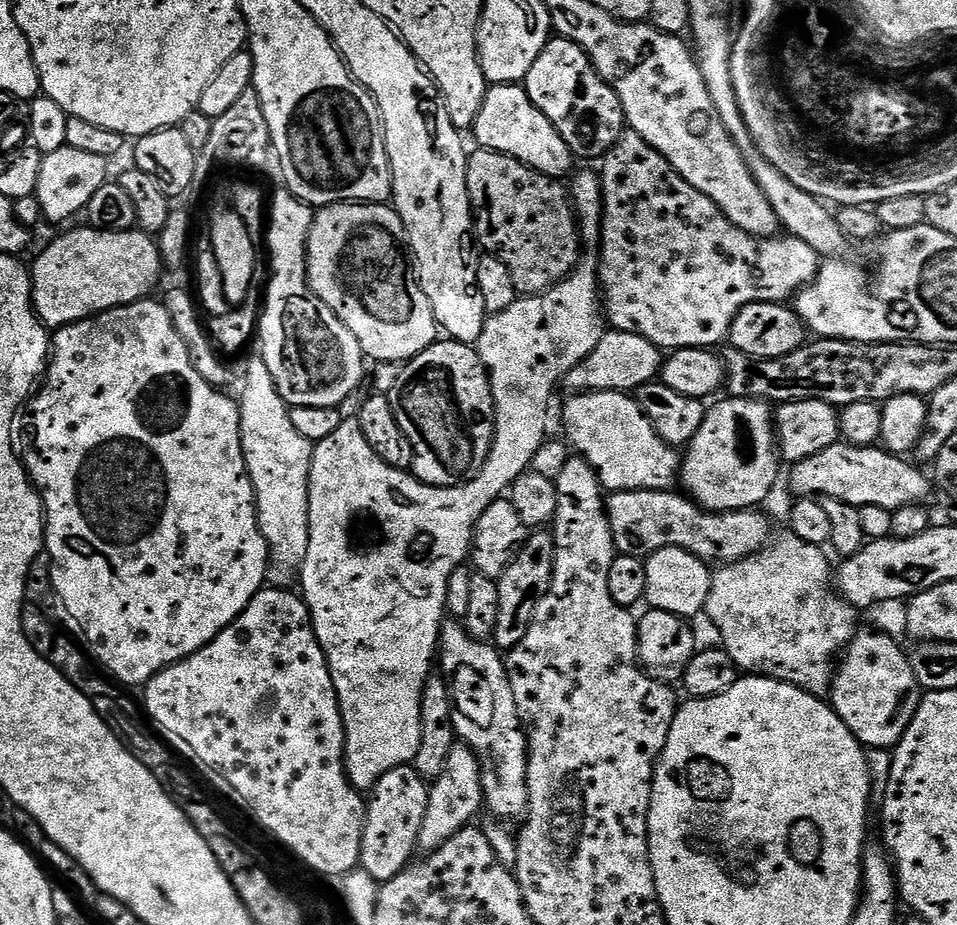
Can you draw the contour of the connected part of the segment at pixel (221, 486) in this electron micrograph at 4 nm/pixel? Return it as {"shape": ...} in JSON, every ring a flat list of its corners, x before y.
{"shape":[[156,298,135,300,132,304,100,312,96,316,91,316,89,320,79,320,73,324,67,324,55,329,50,336,50,359,46,369,47,380,48,385,44,389,41,387,30,400,30,408,32,404,32,429,29,430,28,437,24,440,24,448,22,444,22,459,24,468,27,470,30,479,32,479,32,485,35,486,36,491,39,492,40,497,44,500,44,548,48,553,48,557,52,560,52,581,56,587,56,599,62,605,62,608,64,604,69,618,80,627,80,632,84,635,85,641,83,640,83,643,86,645,87,651,91,653,95,663,105,673,108,671,114,679,121,680,124,684,140,684,139,686,144,686,147,685,148,681,153,680,164,668,168,668,171,664,176,664,179,660,185,660,186,657,193,656,198,650,206,647,223,628,231,626,243,614,249,602,265,587,270,567,270,553,268,544,262,538,260,527,258,526,256,495,254,494,252,479,246,470,246,462,242,454,240,405,233,397,231,400,230,397,223,396,220,393,223,391,219,387,207,384,202,378,202,374,198,374,198,370,194,370,194,366,190,362,188,348,182,342,182,338,170,318,167,306,159,299,156,300]]}

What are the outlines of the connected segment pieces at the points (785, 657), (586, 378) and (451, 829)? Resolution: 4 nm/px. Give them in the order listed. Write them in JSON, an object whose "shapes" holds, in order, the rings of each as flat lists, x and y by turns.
{"shapes":[[[791,534,778,536,769,543,767,548,760,552,755,552,753,556,747,556,746,559,739,560,733,564,717,567,712,572,712,585,710,586,708,601,704,603,704,612,706,616,712,619,712,624,716,627,717,634,720,635,721,641,719,640,719,643,724,651,730,654,730,658,736,663,736,667,741,673,765,676,771,680,780,680,783,684,793,684,802,690,806,690,811,696,824,698,831,693,834,665,837,663,838,657,848,647,848,644,858,631,858,625,856,625,858,612,857,609,844,600,843,596,838,594,837,589,834,587,834,568,833,565,828,565,828,560,824,557,825,549,821,545,802,542,802,538]],[[608,330,598,342,598,346,594,346,594,350,590,350,590,354,586,358,582,358,582,362,578,362,578,366,574,366,574,370,568,372,566,385,568,384,569,389,567,391,572,394,582,392,627,392,632,394,642,385,653,383,661,372,662,352,656,345,638,334]],[[457,742,450,750,450,758,446,758,446,766,438,779,431,781,428,790,428,809,426,818,422,818,422,830,416,839,419,851,427,854,442,842,454,838,458,830,469,827,472,820,485,807,484,791,480,782,480,763,478,758,463,742]]]}

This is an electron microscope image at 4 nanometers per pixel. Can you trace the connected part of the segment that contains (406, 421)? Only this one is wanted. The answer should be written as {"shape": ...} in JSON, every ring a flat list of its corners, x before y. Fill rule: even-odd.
{"shape":[[437,339,400,368,398,382,394,382,387,397,390,406,394,406,394,418,398,418,398,426,402,426,402,434,406,434,412,447,410,471,416,479,435,488,457,488,476,478,490,454,492,437,496,435,496,403,488,370,473,345]]}

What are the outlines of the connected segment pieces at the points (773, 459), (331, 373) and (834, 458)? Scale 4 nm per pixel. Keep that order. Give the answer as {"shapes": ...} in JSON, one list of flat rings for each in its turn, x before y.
{"shapes":[[[723,399,705,411,698,434,683,449,678,480,684,483,683,491,709,512,752,510,771,494,780,476,774,412,762,400]],[[287,190,271,193,270,203,266,208,266,245,268,256,272,259,272,281,268,284,268,296,263,297,262,311,258,317,258,354,278,386,285,402,294,408,298,406,322,406,323,408,341,407,343,400,348,400,356,392,360,379,364,376,366,357,358,346,358,338,342,326,342,322,312,292,308,284,308,235,312,229,313,205,305,204]],[[837,442,826,450,798,462,792,469,792,488,800,498,819,498,829,496,838,502,852,504,856,508,866,506,882,506,887,512,893,513,897,508,911,504,923,505,924,499,930,496,930,480,923,476,915,463,907,464,907,459,893,454,883,447,858,448,855,444]]]}

